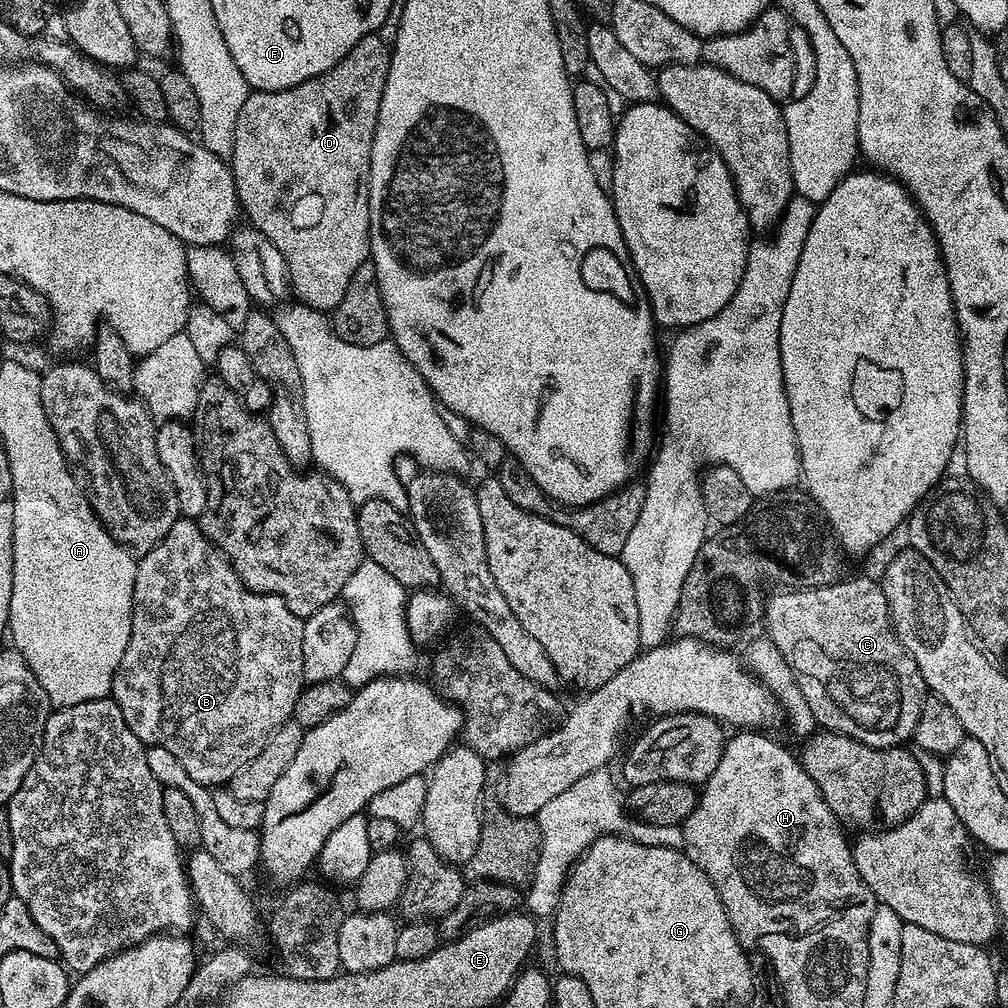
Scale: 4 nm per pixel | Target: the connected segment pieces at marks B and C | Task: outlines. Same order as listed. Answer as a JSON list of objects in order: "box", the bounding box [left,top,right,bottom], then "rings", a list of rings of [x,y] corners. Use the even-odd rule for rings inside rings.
[{"box":[110,518,302,786],"rings":[[[178,518],[174,526],[147,553],[139,557],[132,577],[132,615],[128,630],[128,645],[122,654],[122,662],[112,679],[110,700],[116,703],[124,724],[141,740],[141,745],[161,747],[170,750],[178,762],[182,762],[182,770],[189,781],[196,784],[212,784],[224,786],[232,779],[242,766],[249,764],[264,749],[264,744],[272,736],[278,726],[292,720],[294,702],[298,698],[302,681],[300,678],[300,630],[301,617],[296,616],[277,596],[267,596],[265,592],[252,592],[244,587],[244,583],[236,577],[236,571],[228,566],[228,561],[213,550],[208,539],[200,530],[200,525],[192,518]]]},{"box":[764,576,926,748],"rings":[[[856,576],[853,580],[841,578],[834,584],[823,584],[820,588],[794,588],[776,591],[780,592],[774,593],[764,608],[764,628],[768,631],[765,633],[767,639],[771,640],[772,645],[782,654],[786,666],[794,674],[798,690],[802,690],[802,698],[806,698],[806,702],[810,706],[813,721],[821,729],[849,736],[866,746],[874,746],[875,748],[894,748],[911,741],[916,731],[917,720],[920,717],[920,705],[926,699],[926,689],[918,666],[904,653],[904,648],[896,641],[892,626],[888,623],[888,607],[883,587],[877,581],[875,584],[868,576]]]}]

